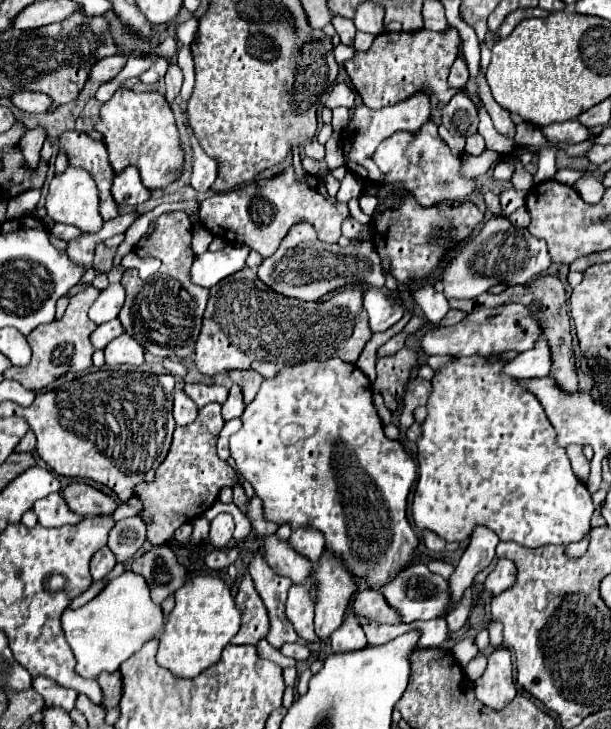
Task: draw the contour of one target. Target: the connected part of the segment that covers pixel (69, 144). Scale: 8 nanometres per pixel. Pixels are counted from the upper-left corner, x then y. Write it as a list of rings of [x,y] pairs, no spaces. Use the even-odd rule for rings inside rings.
[[[66,131],[60,137],[60,149],[68,153],[70,165],[82,167],[94,177],[100,191],[100,215],[104,219],[116,217],[116,203],[110,195],[114,171],[108,163],[108,151],[104,149],[104,143],[90,139],[86,133],[80,131]]]

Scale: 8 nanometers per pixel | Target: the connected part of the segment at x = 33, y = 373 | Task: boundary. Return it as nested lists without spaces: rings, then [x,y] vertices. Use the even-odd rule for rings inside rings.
[[[92,285],[86,287],[84,291],[80,291],[78,295],[72,295],[70,303],[66,307],[66,313],[64,313],[64,317],[60,321],[40,325],[26,337],[30,347],[32,347],[30,363],[24,365],[24,367],[10,367],[4,373],[4,377],[22,383],[30,391],[42,391],[54,379],[58,379],[60,375],[64,375],[68,371],[84,371],[84,369],[92,367],[94,347],[92,347],[88,337],[96,329],[96,323],[92,323],[88,319],[88,309],[90,309],[90,305],[94,303],[94,299],[98,295],[100,295],[100,291],[96,287],[92,287]]]

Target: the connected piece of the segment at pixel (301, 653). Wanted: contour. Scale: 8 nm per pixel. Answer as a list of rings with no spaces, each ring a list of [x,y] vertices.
[[[298,641],[298,643],[288,643],[288,645],[284,645],[280,651],[282,651],[286,657],[292,657],[292,659],[296,659],[296,661],[304,661],[304,659],[310,657],[308,647],[302,645],[300,641]]]

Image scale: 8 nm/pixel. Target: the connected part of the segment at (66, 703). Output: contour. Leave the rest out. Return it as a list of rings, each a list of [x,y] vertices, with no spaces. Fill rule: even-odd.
[[[32,677],[32,687],[44,697],[46,705],[52,707],[62,707],[64,711],[72,711],[74,701],[78,697],[76,691],[72,689],[60,689],[60,685],[56,685],[54,681],[46,679],[46,677]]]

